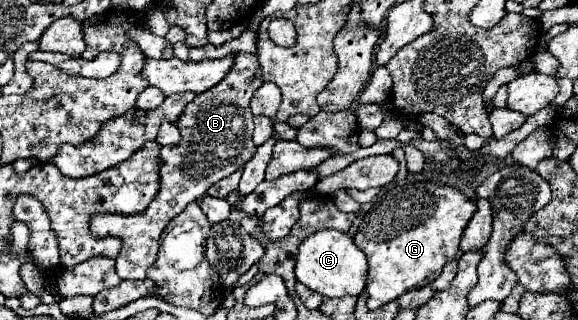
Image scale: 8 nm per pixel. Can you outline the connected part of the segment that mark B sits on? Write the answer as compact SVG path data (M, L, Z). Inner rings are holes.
M237 53L235 65L229 75L215 87L197 95L177 119L181 143L173 147L161 147L159 163L159 193L143 213L119 215L119 213L93 213L89 231L95 239L119 237L123 249L115 259L115 269L121 279L145 279L147 269L153 265L159 251L159 237L167 223L179 215L191 201L201 199L207 189L223 177L243 169L255 155L251 141L253 117L249 111L249 99L263 83L261 67L253 53Z

